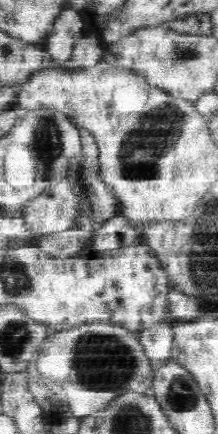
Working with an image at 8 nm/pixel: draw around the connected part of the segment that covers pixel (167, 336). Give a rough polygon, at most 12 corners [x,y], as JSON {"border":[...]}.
{"border":[[166,320],[146,328],[140,337],[152,360],[162,366],[174,346]]}

